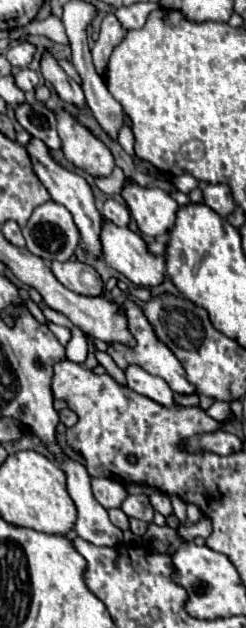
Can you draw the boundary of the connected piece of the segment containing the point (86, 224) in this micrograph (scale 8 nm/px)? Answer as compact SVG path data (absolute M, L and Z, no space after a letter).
M32 138L30 144L26 146L30 158L32 158L32 166L36 170L36 176L38 180L42 180L42 186L50 192L50 198L56 202L56 204L62 204L70 210L78 230L80 230L80 242L86 250L88 256L100 260L102 258L102 242L100 242L100 234L102 234L102 228L104 228L104 218L100 214L100 210L96 208L96 202L94 202L94 194L90 190L90 184L78 176L76 172L68 172L66 168L62 168L60 164L56 164L52 158L50 158L50 152L46 148L46 144L42 140L36 140Z

